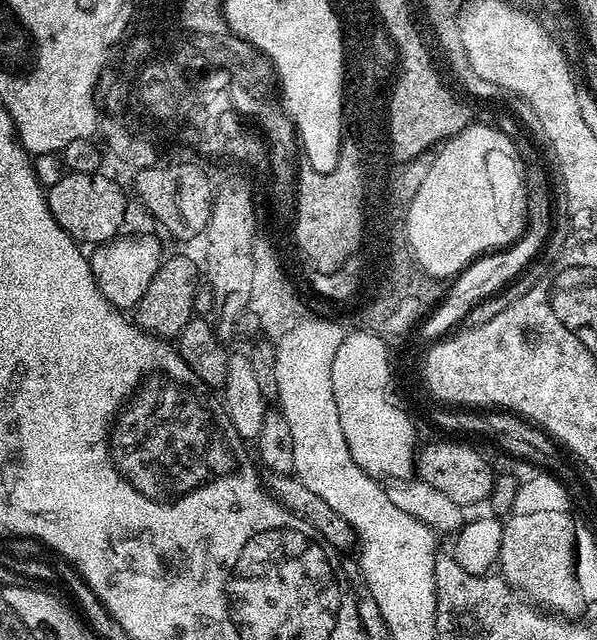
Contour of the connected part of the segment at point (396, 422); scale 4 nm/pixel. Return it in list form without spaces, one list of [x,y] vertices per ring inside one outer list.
[[[366,330],[344,333],[341,342],[336,345],[333,356],[333,396],[337,400],[337,412],[341,416],[341,430],[345,432],[345,442],[355,463],[376,480],[391,478],[410,478],[417,470],[417,443],[411,439],[411,426],[406,409],[391,399],[393,389],[390,380],[393,375],[391,358],[387,355],[388,343],[377,334]]]

